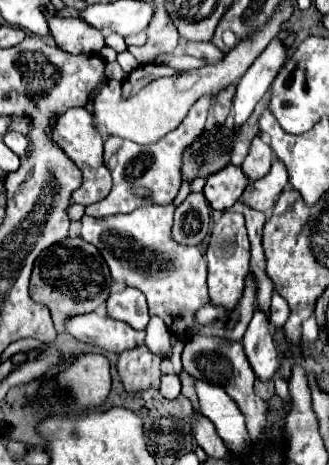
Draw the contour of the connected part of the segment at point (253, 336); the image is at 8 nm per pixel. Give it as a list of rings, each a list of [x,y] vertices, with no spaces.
[[[255,310],[253,318],[249,322],[249,328],[243,336],[243,348],[245,348],[245,354],[251,362],[257,378],[271,380],[271,376],[279,368],[279,360],[277,360],[279,354],[273,344],[271,324],[263,310]]]

